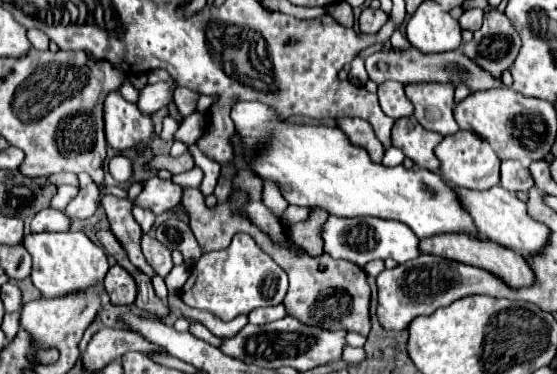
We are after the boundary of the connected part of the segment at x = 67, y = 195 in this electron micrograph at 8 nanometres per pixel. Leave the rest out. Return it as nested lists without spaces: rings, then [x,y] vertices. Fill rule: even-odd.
[[[62,185],[62,187],[58,187],[56,195],[54,195],[52,201],[50,201],[50,207],[66,209],[66,205],[76,197],[76,191],[78,191],[78,187],[70,187],[70,185]]]

